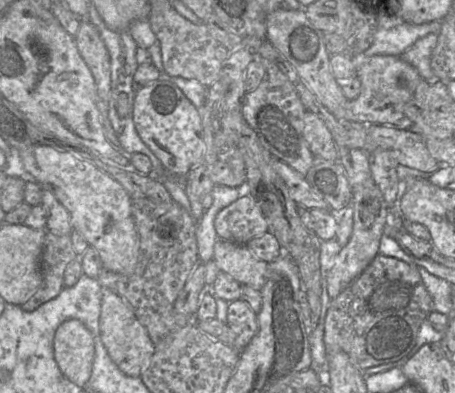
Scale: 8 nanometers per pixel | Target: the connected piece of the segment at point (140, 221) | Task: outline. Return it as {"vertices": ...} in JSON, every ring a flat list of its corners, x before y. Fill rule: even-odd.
{"vertices":[[149,198,132,199,132,216,133,216,133,220,136,226,138,237,139,237,139,253,138,253,138,260,137,260,137,264,136,264,134,272,130,275,123,275,123,274,119,274,119,273,115,273,115,272,103,269,103,271,101,272,101,274,98,276,97,279,103,289,112,290,116,292,117,294,123,296,128,301,128,303,134,310,137,318,146,328,148,335,150,339,152,340,153,344,156,345,168,334,175,332,188,325,193,325,195,324,197,320,196,316,194,315,184,315,184,314,177,313,174,308,174,302,177,296,179,295,179,293,181,292,181,290,183,289,194,266,198,262,201,262,198,257,197,240,196,240,196,235,195,235,195,227,196,227,196,222,198,220,195,220,189,211,187,211,186,209,184,209,179,204,175,203,174,201,156,202]]}

